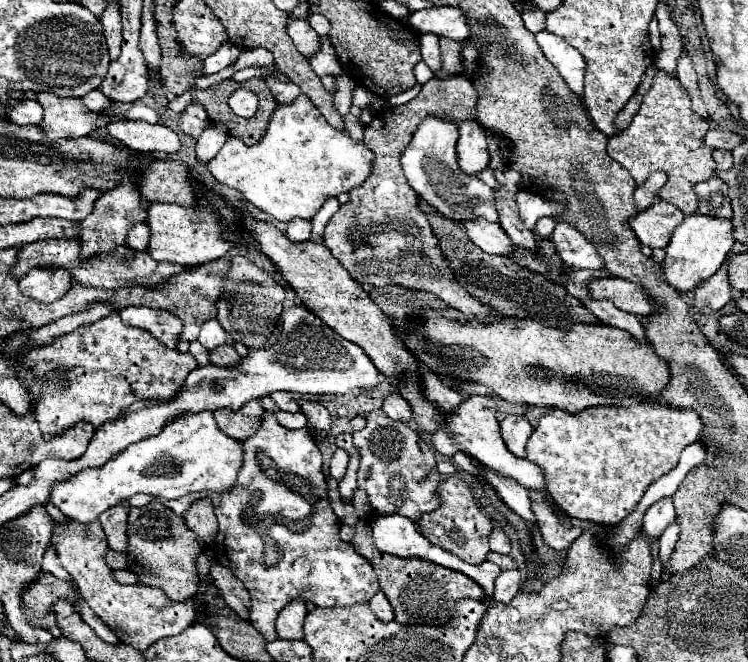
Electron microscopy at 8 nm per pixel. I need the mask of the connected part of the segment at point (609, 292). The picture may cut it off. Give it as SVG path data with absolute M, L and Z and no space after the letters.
M598 278L588 282L588 294L590 298L598 300L610 300L614 302L620 310L630 312L630 314L640 314L648 316L652 306L650 300L646 298L646 292L634 286L628 280L622 278Z

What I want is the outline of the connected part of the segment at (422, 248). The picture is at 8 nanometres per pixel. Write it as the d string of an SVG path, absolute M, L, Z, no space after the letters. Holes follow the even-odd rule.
M432 78L428 80L420 94L404 106L394 106L382 110L380 118L374 118L364 126L364 146L372 150L374 162L372 172L362 186L356 186L348 192L350 202L342 204L340 210L328 220L324 228L324 246L330 248L334 258L350 272L350 276L360 284L386 286L400 284L404 288L426 290L442 298L448 306L464 312L466 318L494 318L496 314L472 298L452 276L448 262L444 260L438 240L432 234L426 214L418 210L418 194L406 182L402 174L400 156L402 150L410 144L414 130L422 124L424 118L448 118L450 122L460 122L466 118L476 120L476 90L468 78ZM352 232L358 232L364 242L356 244Z

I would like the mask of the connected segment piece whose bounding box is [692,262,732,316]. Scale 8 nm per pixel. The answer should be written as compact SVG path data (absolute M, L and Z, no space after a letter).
M724 262L724 266L712 278L702 282L694 290L692 308L704 316L710 316L722 310L730 300L732 300L732 290L728 284L728 272L726 272L726 262Z

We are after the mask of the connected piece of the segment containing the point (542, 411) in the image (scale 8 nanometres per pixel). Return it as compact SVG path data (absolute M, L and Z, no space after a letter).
M529 407L525 413L532 426L537 426L538 420L547 414L550 414L554 409L552 407Z

